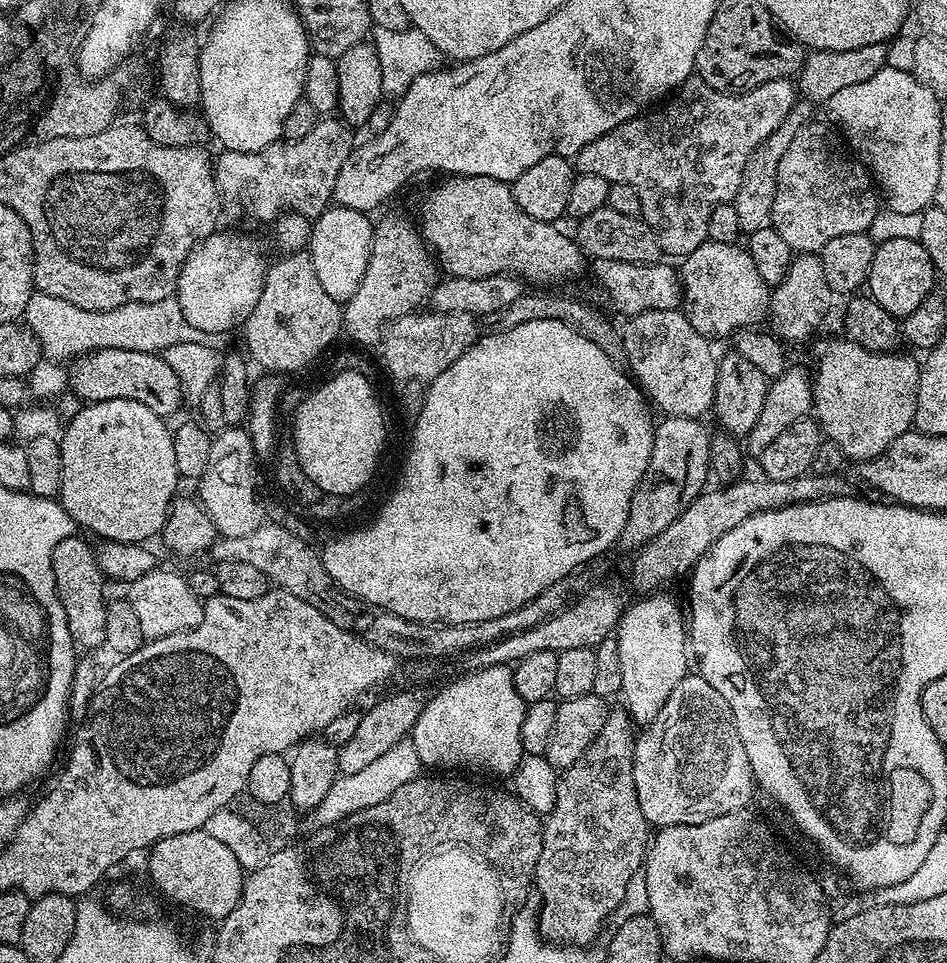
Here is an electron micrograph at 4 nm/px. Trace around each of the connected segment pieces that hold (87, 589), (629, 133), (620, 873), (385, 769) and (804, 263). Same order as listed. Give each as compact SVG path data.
M80 534L67 536L58 546L54 546L52 569L56 593L60 599L62 610L66 610L66 626L72 635L72 642L77 649L104 648L106 642L106 606L108 600L104 596L106 577L99 568L97 551L83 540Z
M689 78L671 99L655 110L645 111L632 120L622 122L622 126L602 134L602 138L594 138L594 142L590 142L590 146L583 148L574 158L574 168L580 174L589 172L619 178L623 183L634 186L634 190L638 190L640 216L644 223L651 226L661 253L668 255L669 252L672 256L683 258L708 239L707 222L711 212L719 204L735 201L744 181L748 159L773 130L782 126L797 102L798 88L791 79L766 82L747 92L734 93L719 92L705 80Z
M609 711L606 726L602 726L590 750L586 750L574 766L559 773L556 808L543 821L544 845L542 854L538 854L534 881L535 895L540 895L541 900L538 904L538 931L545 941L556 946L595 945L598 940L596 935L604 928L604 919L611 917L628 897L630 878L643 869L644 858L648 854L650 825L642 814L642 806L638 806L632 765L637 733L627 711L619 711Z
M411 739L398 742L398 746L390 746L382 758L377 758L366 766L366 770L358 770L358 774L346 774L337 776L334 786L330 786L326 798L316 809L310 813L310 820L316 828L325 828L331 824L342 822L350 814L358 814L358 810L366 810L366 806L378 806L378 802L386 802L394 790L406 786L406 782L416 779L421 775L422 765L418 753L412 745Z
M797 255L786 270L785 277L771 289L767 313L770 321L772 320L771 331L777 340L787 342L789 345L814 335L816 327L827 318L828 307L831 306L832 300L834 300L834 294L822 274L819 255Z

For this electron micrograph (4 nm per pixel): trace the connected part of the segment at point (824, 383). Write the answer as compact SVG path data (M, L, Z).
M846 336L826 341L812 372L812 403L814 416L820 425L820 431L827 439L842 450L849 461L861 462L874 459L882 454L903 432L911 431L916 423L918 406L919 371L912 372L912 360L899 351L876 352L850 340Z

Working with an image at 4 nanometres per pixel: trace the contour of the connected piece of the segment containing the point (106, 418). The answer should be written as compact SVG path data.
M97 400L85 403L84 408L63 429L64 436L59 437L60 449L62 450L62 486L58 497L61 506L70 514L73 525L85 528L85 533L93 532L100 536L101 541L112 541L114 543L141 544L148 542L151 536L159 537L164 531L164 523L168 517L168 507L172 505L176 492L176 480L181 479L178 466L174 462L174 442L172 441L173 429L167 428L165 417L154 414L150 406L142 402L130 402L129 400Z

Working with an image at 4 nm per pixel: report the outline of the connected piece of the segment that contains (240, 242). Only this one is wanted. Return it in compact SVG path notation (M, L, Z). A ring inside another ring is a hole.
M217 230L200 241L185 258L180 276L176 279L174 299L182 306L187 321L192 326L198 326L203 332L215 334L215 332L228 332L231 328L239 329L250 318L254 306L258 306L258 294L262 294L264 276L269 267L269 261L264 261L259 246L250 237L239 236L236 232Z

